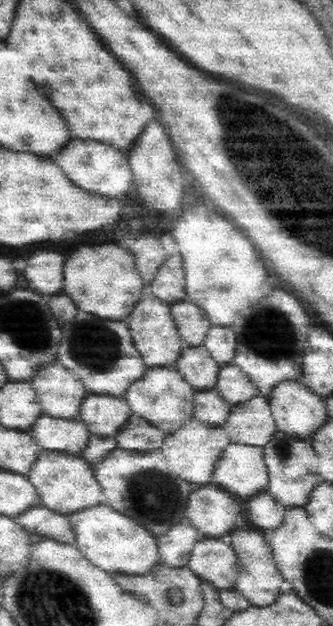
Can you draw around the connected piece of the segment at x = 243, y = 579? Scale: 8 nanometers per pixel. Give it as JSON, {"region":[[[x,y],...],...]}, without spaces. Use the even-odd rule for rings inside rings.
{"region":[[[243,525],[231,531],[226,537],[235,552],[237,563],[240,565],[239,581],[236,588],[247,598],[253,606],[269,606],[275,603],[277,598],[285,590],[284,578],[275,561],[270,541],[267,539],[267,533],[256,530],[249,530]]]}

